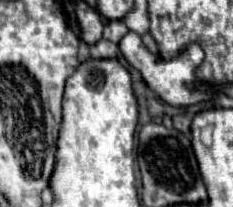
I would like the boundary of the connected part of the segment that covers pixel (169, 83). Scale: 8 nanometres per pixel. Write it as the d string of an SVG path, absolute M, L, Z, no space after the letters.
M127 32L121 40L119 40L119 50L123 54L123 58L141 72L143 80L147 82L147 86L167 104L171 106L189 106L189 104L197 104L201 100L209 100L213 94L209 92L209 86L207 84L199 84L197 88L191 88L189 84L195 82L195 68L203 62L203 50L199 44L191 44L179 58L173 58L173 60L163 60L161 56L155 56L151 54L143 42L141 42L141 36L135 34L135 32Z

